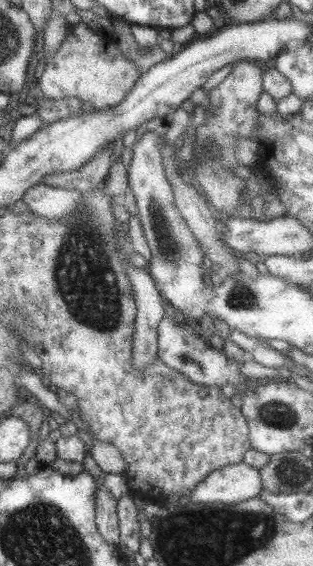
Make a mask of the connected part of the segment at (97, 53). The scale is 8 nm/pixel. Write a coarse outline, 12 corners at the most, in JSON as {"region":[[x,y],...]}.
{"region":[[82,23],[37,78],[44,99],[118,104],[141,75]]}

